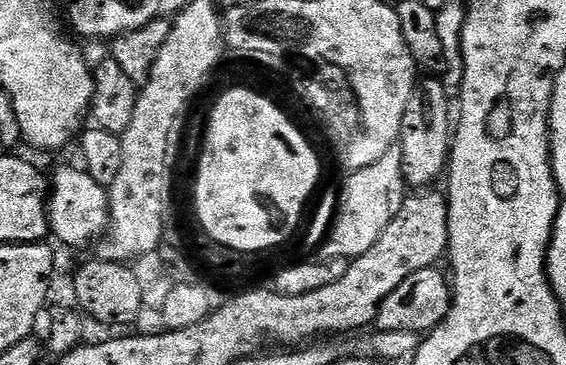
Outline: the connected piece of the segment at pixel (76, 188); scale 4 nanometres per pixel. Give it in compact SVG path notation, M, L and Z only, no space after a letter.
M64 167L56 176L50 179L50 194L48 196L48 226L51 234L56 235L60 243L65 243L68 247L84 247L87 243L95 244L104 238L112 218L112 211L108 208L108 191L94 177L90 177L88 172L76 167Z

